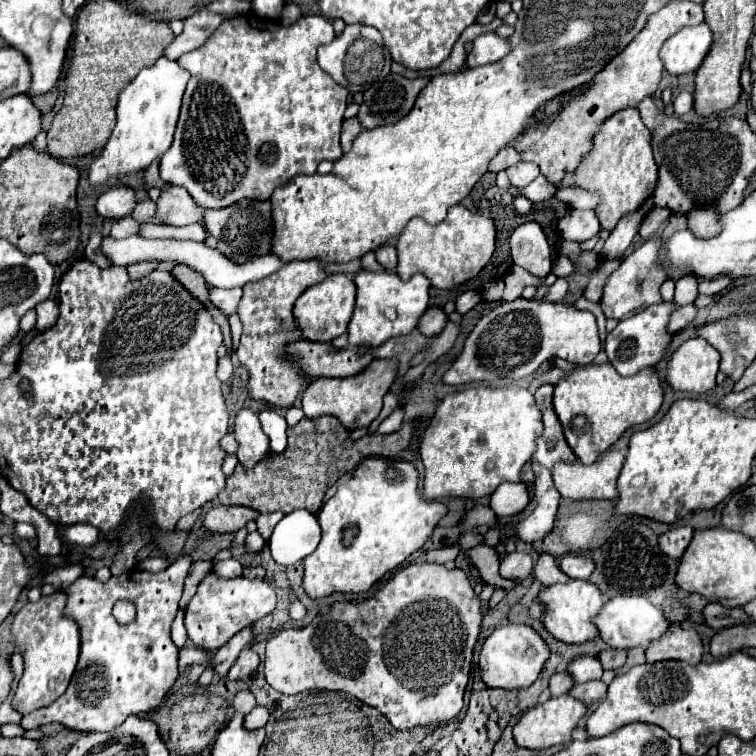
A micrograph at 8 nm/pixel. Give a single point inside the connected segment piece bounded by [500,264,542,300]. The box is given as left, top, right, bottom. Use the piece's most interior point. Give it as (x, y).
(516, 281)

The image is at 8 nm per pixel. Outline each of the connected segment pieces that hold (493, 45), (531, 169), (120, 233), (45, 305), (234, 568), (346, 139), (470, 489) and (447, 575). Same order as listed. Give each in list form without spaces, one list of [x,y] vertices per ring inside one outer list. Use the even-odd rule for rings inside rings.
[[[494,32],[488,34],[480,34],[474,40],[474,46],[466,58],[466,66],[468,68],[476,68],[476,66],[484,66],[484,64],[492,64],[502,60],[504,56],[508,56],[510,52],[510,44],[508,40],[500,38]]]
[[[518,162],[518,164],[510,166],[510,168],[506,170],[506,174],[508,174],[512,186],[524,188],[524,186],[528,186],[528,184],[540,174],[540,170],[538,170],[538,166],[530,164],[530,162]]]
[[[122,218],[122,220],[116,220],[112,222],[112,230],[110,230],[110,236],[112,238],[128,238],[128,236],[134,236],[138,234],[138,222],[134,218]]]
[[[46,300],[42,302],[42,306],[36,306],[36,312],[38,312],[38,322],[36,322],[36,330],[42,332],[42,330],[48,330],[50,326],[56,324],[58,320],[58,304],[54,300]]]
[[[228,558],[228,560],[222,560],[222,562],[216,562],[214,564],[214,572],[224,576],[224,578],[236,578],[242,574],[242,564],[234,558]]]
[[[350,118],[350,120],[344,120],[342,124],[342,138],[340,138],[340,144],[342,144],[342,152],[350,152],[352,148],[352,142],[354,138],[362,132],[362,124],[358,118]]]
[[[470,386],[462,392],[448,394],[436,408],[428,428],[422,434],[420,458],[424,462],[424,496],[428,500],[464,496],[464,498],[484,498],[490,496],[502,482],[520,482],[520,468],[532,458],[536,438],[542,434],[540,410],[534,396],[522,386]]]
[[[410,564],[388,580],[374,598],[360,604],[336,602],[330,612],[316,614],[306,628],[276,632],[266,642],[266,680],[282,694],[298,694],[310,688],[352,694],[368,706],[378,708],[396,730],[410,730],[418,724],[442,724],[462,710],[462,696],[468,684],[480,622],[482,600],[474,596],[474,588],[462,570]],[[358,642],[364,644],[364,650],[358,650]]]

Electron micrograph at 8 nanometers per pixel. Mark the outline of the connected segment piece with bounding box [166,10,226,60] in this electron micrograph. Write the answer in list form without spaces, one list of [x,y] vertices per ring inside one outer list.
[[[200,10],[194,16],[186,18],[184,20],[184,32],[180,36],[176,36],[174,42],[166,48],[166,58],[178,60],[182,54],[196,50],[212,36],[212,32],[224,20],[226,20],[224,14],[216,14],[216,12],[208,12],[208,10]]]

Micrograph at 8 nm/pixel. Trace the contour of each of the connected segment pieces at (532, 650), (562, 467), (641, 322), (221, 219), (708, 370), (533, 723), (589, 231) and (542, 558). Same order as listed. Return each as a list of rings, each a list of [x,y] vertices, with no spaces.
[[[504,624],[494,628],[480,650],[480,674],[488,688],[522,690],[534,684],[546,660],[550,658],[548,644],[528,624]]]
[[[616,450],[604,452],[594,464],[558,462],[552,470],[554,486],[564,498],[614,500],[618,498],[616,480],[620,476],[624,454]]]
[[[660,302],[650,306],[648,310],[636,314],[636,318],[630,320],[622,320],[606,338],[604,350],[608,354],[610,364],[618,370],[618,374],[624,376],[634,376],[638,370],[648,368],[648,366],[656,366],[664,356],[666,350],[672,342],[672,334],[668,332],[668,322],[670,322],[670,314],[676,310],[674,302]]]
[[[242,200],[234,206],[222,208],[222,210],[206,210],[204,214],[204,226],[206,230],[220,240],[218,250],[226,254],[232,262],[246,262],[256,256],[264,256],[270,252],[272,246],[272,214],[270,214],[270,202],[258,202],[258,200]]]
[[[704,338],[684,342],[670,358],[666,380],[672,388],[684,392],[708,392],[716,386],[720,356]]]
[[[570,694],[550,698],[544,704],[536,704],[534,708],[522,714],[522,718],[514,726],[514,740],[520,748],[530,748],[530,750],[544,750],[556,744],[568,744],[572,740],[570,734],[574,726],[584,714],[586,714],[586,706],[580,700],[572,698]]]
[[[570,210],[558,222],[558,230],[562,238],[574,240],[574,242],[586,242],[600,232],[600,224],[592,210]]]
[[[542,552],[538,556],[538,562],[534,564],[534,578],[540,580],[544,586],[570,580],[566,574],[562,574],[562,570],[556,564],[556,560],[550,554],[546,554],[546,552]]]

